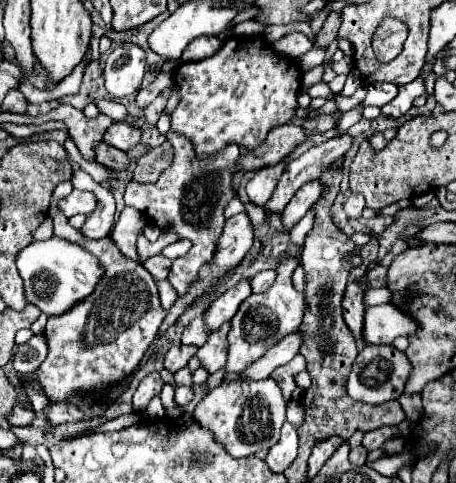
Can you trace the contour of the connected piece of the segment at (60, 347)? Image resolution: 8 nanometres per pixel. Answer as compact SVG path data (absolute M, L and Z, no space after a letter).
M62 181L56 185L50 205L50 217L54 221L54 235L72 243L82 245L86 251L96 255L106 267L104 279L98 283L96 291L74 309L64 315L50 317L44 329L48 341L46 361L28 375L16 375L18 381L38 381L44 395L50 401L66 399L72 391L84 393L104 393L108 387L128 377L144 357L148 345L152 343L158 327L166 317L166 309L158 301L158 289L152 275L144 265L126 259L112 239L104 237L98 241L88 241L74 229L62 213L56 211L56 201L72 191L72 181Z

